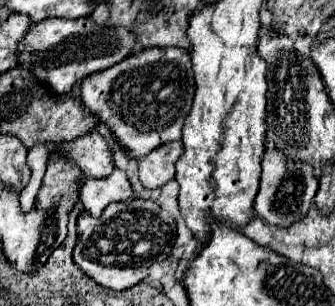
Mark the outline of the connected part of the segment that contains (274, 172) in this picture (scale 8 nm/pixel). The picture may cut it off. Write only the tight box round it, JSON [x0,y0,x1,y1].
[254,150,318,228]

